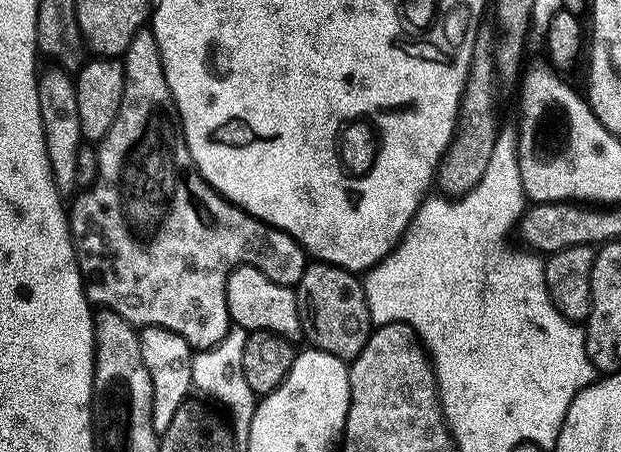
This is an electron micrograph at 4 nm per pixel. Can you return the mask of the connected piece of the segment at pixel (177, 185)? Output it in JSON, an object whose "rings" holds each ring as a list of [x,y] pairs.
{"rings":[[[143,27],[134,36],[128,51],[124,55],[124,64],[126,66],[126,90],[122,100],[122,110],[118,112],[118,118],[112,127],[112,131],[108,131],[108,135],[97,146],[98,178],[95,179],[94,186],[87,193],[79,192],[73,198],[73,200],[75,199],[74,206],[69,206],[68,209],[70,231],[74,238],[74,250],[78,252],[78,266],[82,272],[82,281],[86,284],[86,297],[90,300],[91,306],[120,315],[124,319],[128,319],[128,323],[132,323],[139,330],[160,327],[168,331],[176,331],[176,335],[180,335],[187,341],[191,349],[195,351],[211,349],[219,345],[232,328],[230,312],[228,311],[226,284],[230,276],[241,265],[251,265],[253,269],[259,269],[264,275],[268,275],[268,279],[276,282],[277,285],[297,287],[300,279],[304,279],[304,271],[308,264],[308,254],[294,237],[290,237],[279,229],[273,229],[271,225],[266,225],[262,221],[256,220],[250,213],[244,212],[243,209],[238,209],[230,201],[225,201],[199,175],[194,167],[194,162],[190,160],[189,149],[180,147],[180,122],[174,108],[174,96],[168,87],[168,79],[164,75],[160,43],[156,39],[153,28]]]}

